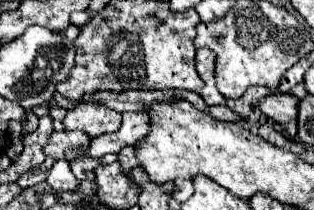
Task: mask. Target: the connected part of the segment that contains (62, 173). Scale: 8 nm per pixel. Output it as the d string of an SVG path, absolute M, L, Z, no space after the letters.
M58 160L48 172L46 172L46 182L58 190L58 192L66 192L66 190L76 190L78 180L74 178L74 174L68 168L66 160Z

